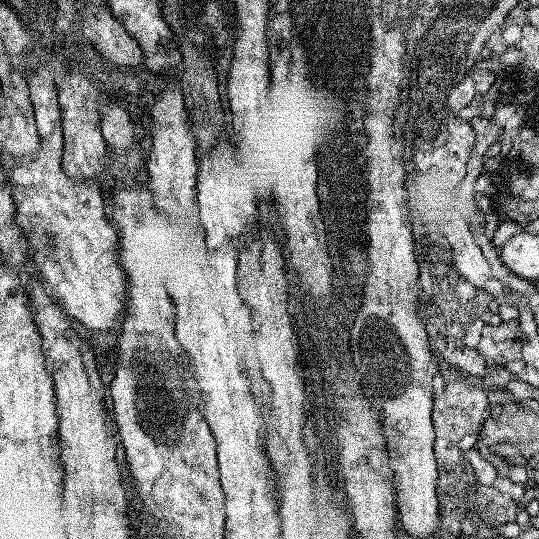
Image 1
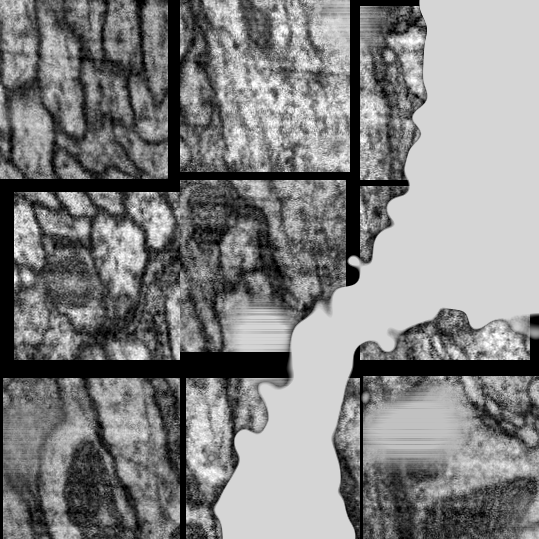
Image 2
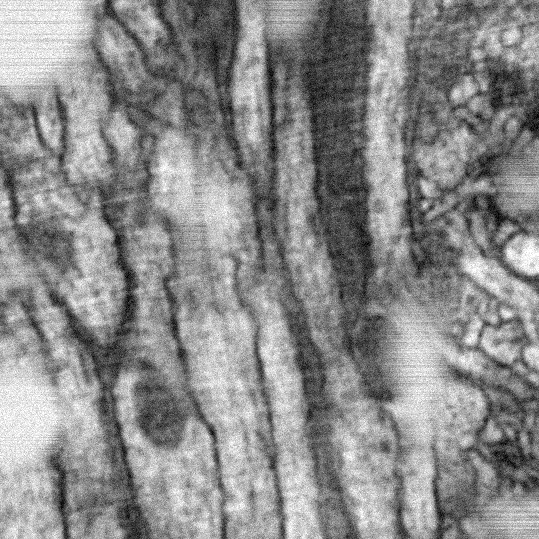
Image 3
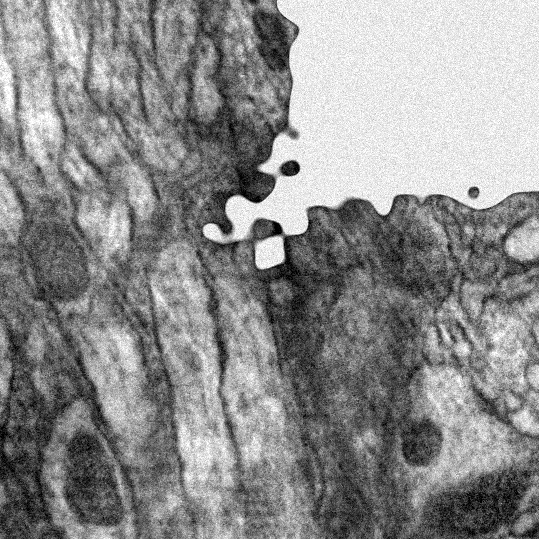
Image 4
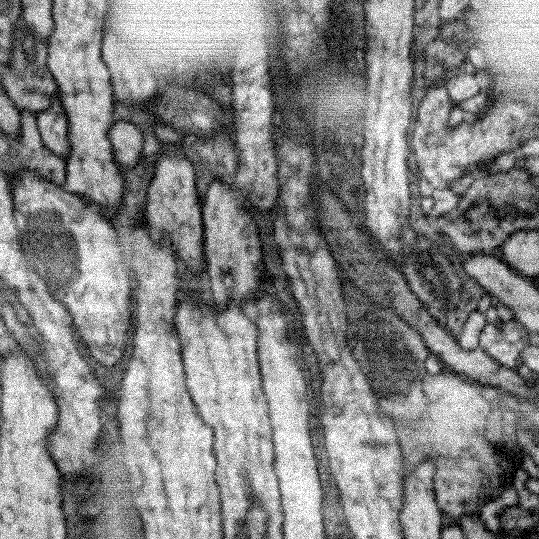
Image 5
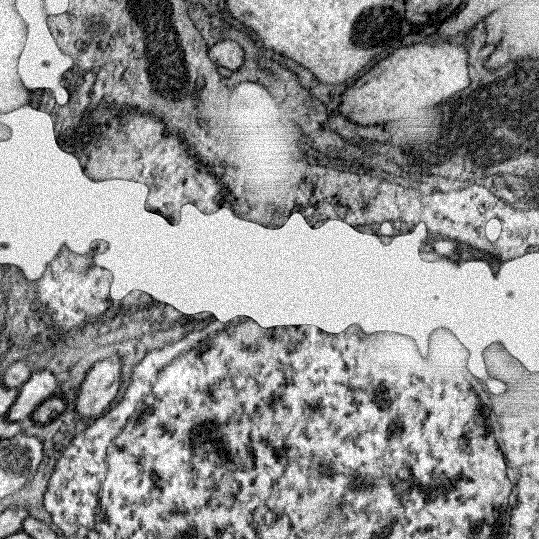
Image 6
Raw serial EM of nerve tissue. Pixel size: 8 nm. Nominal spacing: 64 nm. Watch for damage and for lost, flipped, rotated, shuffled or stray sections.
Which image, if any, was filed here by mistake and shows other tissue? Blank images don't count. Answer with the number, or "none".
6

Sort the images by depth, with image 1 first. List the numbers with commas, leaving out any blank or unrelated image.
1, 3, 5, 4, 2

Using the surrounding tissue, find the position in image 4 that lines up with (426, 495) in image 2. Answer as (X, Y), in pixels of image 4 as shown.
(423, 479)

